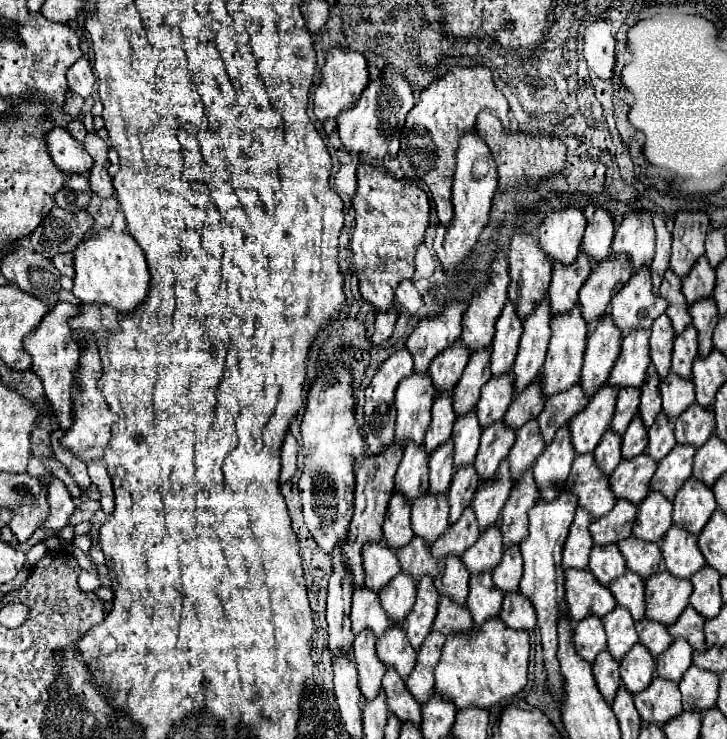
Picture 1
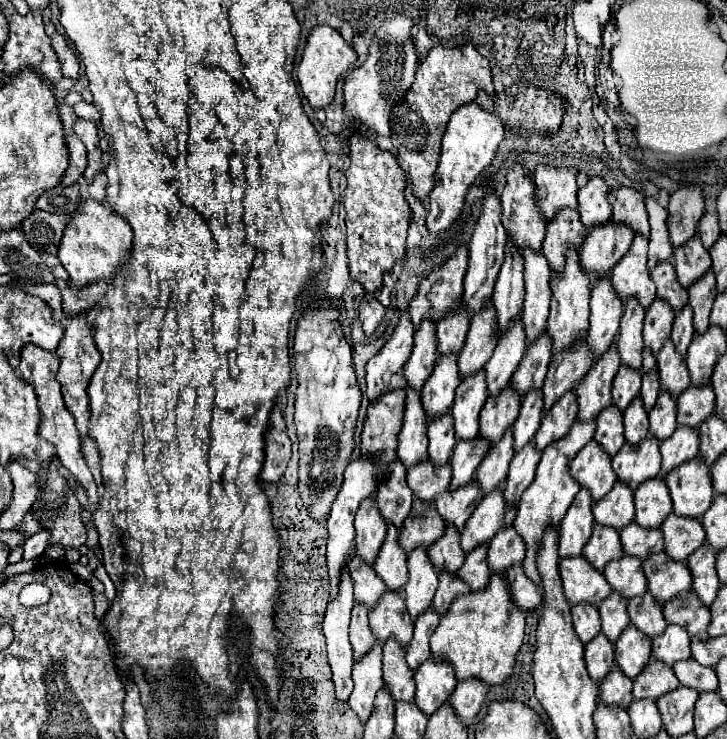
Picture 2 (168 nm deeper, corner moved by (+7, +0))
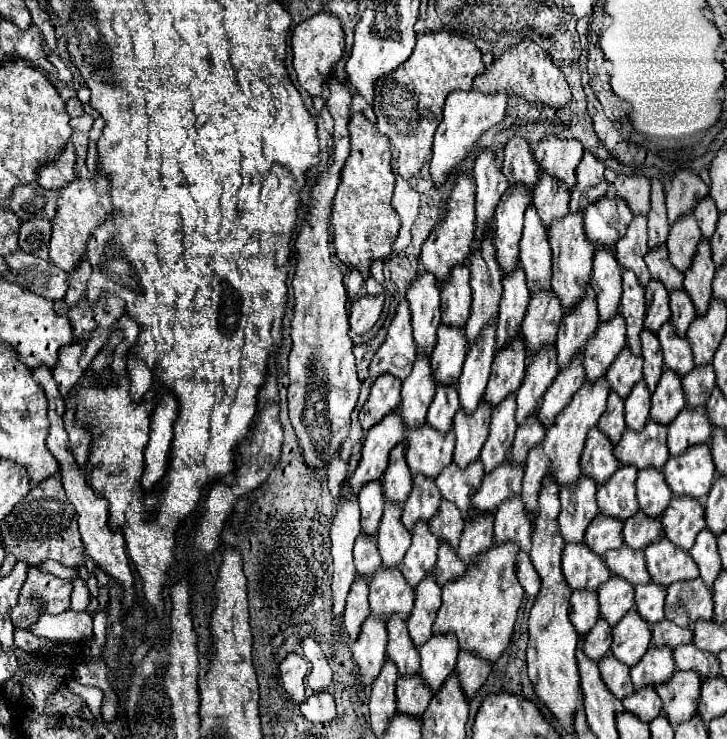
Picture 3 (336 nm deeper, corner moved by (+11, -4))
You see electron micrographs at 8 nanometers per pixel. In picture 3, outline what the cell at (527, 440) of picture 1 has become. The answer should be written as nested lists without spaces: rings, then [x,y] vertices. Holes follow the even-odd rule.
[[[543,345],[531,359],[527,361],[525,379],[517,389],[517,423],[529,415],[529,411],[537,411],[541,395],[545,395],[547,387],[553,383],[557,375],[557,349],[555,345]]]

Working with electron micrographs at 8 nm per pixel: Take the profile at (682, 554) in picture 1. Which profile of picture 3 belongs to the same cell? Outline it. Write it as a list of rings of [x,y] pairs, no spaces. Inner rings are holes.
[[[687,495],[673,497],[667,511],[661,517],[665,525],[665,535],[677,547],[689,551],[695,543],[695,537],[701,529],[707,527],[705,523],[705,509],[699,499],[691,499]]]

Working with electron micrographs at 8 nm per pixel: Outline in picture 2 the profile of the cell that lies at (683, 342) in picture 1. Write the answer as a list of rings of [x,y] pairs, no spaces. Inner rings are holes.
[[[685,305],[673,321],[673,331],[671,331],[671,341],[675,345],[675,351],[685,357],[687,355],[687,347],[691,345],[695,337],[695,329],[693,329],[693,311],[689,305]]]

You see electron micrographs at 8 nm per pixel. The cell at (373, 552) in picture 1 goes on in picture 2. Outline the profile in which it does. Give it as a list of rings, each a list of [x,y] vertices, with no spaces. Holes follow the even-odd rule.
[[[365,499],[355,515],[355,547],[357,555],[367,563],[373,565],[379,549],[385,541],[387,525],[381,519],[381,513],[377,511],[377,505],[373,499]]]

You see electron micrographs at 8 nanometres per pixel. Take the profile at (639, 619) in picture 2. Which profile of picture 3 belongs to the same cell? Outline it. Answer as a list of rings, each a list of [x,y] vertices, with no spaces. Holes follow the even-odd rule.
[[[653,581],[647,583],[647,585],[635,587],[635,607],[647,623],[653,625],[653,623],[657,623],[665,617],[663,615],[665,595],[667,595],[667,589],[653,583]]]

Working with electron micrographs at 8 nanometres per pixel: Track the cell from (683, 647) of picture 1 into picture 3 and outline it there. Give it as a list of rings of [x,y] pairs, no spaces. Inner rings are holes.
[[[659,621],[655,625],[651,625],[651,633],[653,633],[653,645],[669,645],[669,647],[677,647],[683,643],[691,643],[693,641],[693,631],[691,627],[679,627],[673,621]]]

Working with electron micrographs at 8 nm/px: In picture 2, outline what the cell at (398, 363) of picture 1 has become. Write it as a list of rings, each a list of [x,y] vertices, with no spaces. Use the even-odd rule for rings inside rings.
[[[403,313],[393,337],[383,345],[383,349],[375,357],[367,361],[365,395],[371,403],[375,403],[381,395],[389,391],[405,387],[405,379],[401,379],[401,367],[411,355],[413,333],[415,327],[409,321],[409,315]]]

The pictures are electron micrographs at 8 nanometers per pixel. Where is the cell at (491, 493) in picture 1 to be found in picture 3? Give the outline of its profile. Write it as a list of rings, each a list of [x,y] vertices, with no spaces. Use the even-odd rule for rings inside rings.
[[[513,393],[507,395],[507,399],[503,399],[499,405],[493,407],[489,437],[479,455],[485,465],[485,473],[493,471],[499,463],[503,463],[503,459],[509,453],[509,447],[513,445],[513,435],[517,431],[515,409],[517,409],[517,403],[515,403]]]

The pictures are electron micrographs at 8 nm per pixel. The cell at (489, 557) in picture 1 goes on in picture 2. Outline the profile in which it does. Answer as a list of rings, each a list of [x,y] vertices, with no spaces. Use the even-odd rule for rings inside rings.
[[[497,489],[493,495],[485,495],[461,533],[463,551],[469,553],[475,547],[489,543],[503,527],[513,523],[515,515],[515,509],[505,503],[501,489]]]

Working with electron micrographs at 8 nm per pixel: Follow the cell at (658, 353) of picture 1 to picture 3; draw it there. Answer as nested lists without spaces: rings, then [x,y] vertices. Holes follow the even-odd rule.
[[[651,279],[647,285],[647,313],[645,313],[645,327],[653,333],[671,317],[669,311],[669,291],[663,287],[661,281]]]

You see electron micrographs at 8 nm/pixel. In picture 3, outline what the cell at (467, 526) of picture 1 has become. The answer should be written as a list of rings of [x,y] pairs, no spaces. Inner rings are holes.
[[[475,459],[465,469],[459,469],[453,461],[451,465],[447,465],[441,471],[441,475],[437,475],[435,483],[441,489],[443,499],[451,499],[451,503],[455,503],[459,507],[461,515],[467,515],[467,511],[471,507],[471,499],[481,487],[483,475],[485,475],[485,471],[483,471],[481,459]]]

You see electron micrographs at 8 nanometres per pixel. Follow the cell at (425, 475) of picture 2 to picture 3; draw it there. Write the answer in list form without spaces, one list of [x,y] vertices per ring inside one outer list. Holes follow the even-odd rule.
[[[423,423],[421,427],[411,429],[407,439],[407,463],[413,475],[423,473],[427,477],[435,477],[441,473],[441,467],[447,467],[453,461],[453,429],[439,433],[437,429],[429,427],[429,423]]]

